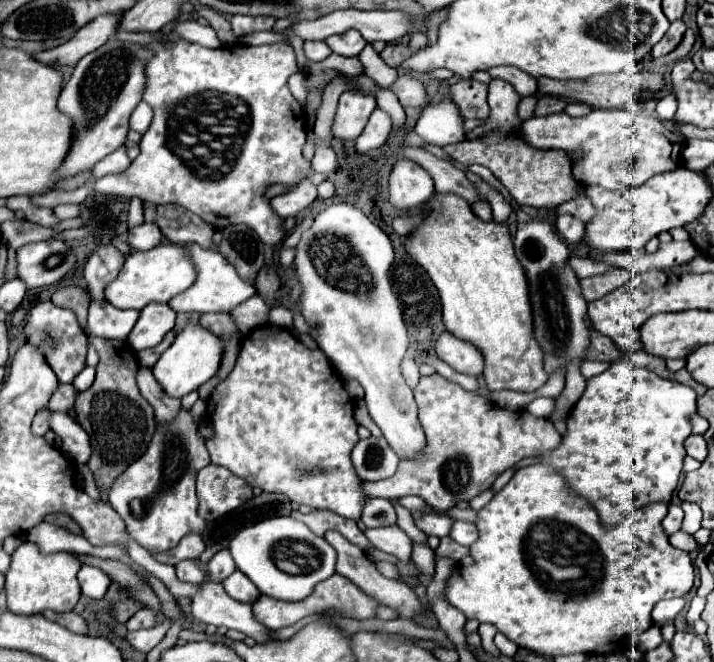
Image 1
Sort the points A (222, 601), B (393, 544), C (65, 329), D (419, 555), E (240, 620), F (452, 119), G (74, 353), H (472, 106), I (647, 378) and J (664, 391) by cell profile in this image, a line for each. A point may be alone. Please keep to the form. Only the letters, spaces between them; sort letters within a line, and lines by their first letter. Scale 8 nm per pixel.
A E
B
C G
D
F
H
I J

